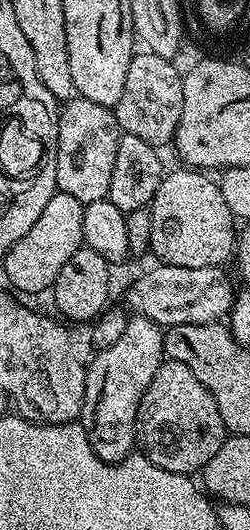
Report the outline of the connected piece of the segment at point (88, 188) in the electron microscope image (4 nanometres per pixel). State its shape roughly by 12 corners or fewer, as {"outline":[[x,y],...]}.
{"outline":[[73,96],[57,114],[57,192],[110,196],[120,130]]}

